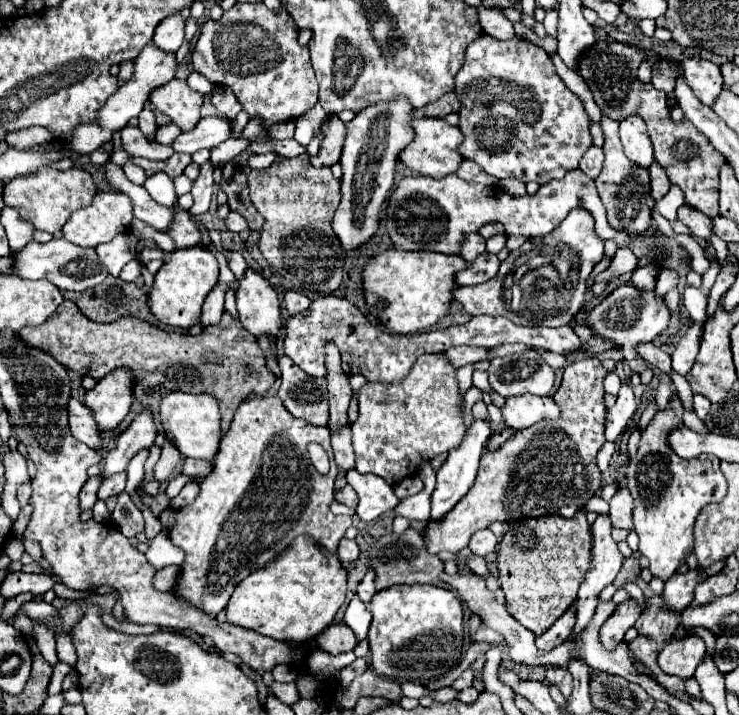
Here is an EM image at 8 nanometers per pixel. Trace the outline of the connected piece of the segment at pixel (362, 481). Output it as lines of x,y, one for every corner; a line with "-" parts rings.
348,471
346,481
358,493
360,503
356,507
356,515
366,523
374,521
384,511
394,509
398,505
398,501
400,501
394,495
392,485
388,485
378,475
372,475
372,473
362,475
362,473
356,473
356,471

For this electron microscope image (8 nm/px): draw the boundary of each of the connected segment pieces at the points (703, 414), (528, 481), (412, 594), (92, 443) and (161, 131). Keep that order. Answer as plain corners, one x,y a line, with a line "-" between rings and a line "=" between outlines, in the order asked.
694,395
694,411
696,411
696,415
698,415
700,419
706,419
706,417
708,417
710,405
712,405
712,403
710,403
706,397
=
598,359
574,361
566,367
562,385
554,395
562,417
516,431
500,449
482,455
476,481
466,497
442,521
430,521
422,529
422,539
430,555
438,555
440,551
458,553
468,547
468,539
474,531
486,529
494,521
514,523
542,515
572,517
578,509
586,507
588,499
600,489
596,453
606,443
602,387
606,373
=
394,585
378,591
368,603
372,623
368,631
372,667
378,675
428,683
460,663
464,647
464,607
452,589
436,585
=
70,399
68,403
68,419
70,431
76,441
82,441
90,449
100,449
100,431
94,421
94,413
78,399
=
174,123
162,125
162,127
158,127
156,141
158,141
158,143
164,143
164,145
172,145
172,141
174,141
180,133
182,133
182,129
178,129
178,125
174,125

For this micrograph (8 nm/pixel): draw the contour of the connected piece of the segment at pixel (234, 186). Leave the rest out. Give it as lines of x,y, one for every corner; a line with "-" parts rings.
242,151
240,155
236,155
232,161
226,163
224,171
222,171
222,189
228,195
228,205
232,211
240,213
250,231
260,231
264,225
264,217
254,209
252,203
248,203
248,183
246,183
246,175
250,173
250,167
244,163
250,155
254,155
252,151

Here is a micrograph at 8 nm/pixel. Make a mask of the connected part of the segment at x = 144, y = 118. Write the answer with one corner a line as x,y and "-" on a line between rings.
142,111
140,115
138,115
138,121
140,121
140,131
144,133
144,135
152,135
154,131
156,131
156,119
154,119
154,115
152,115
152,111

